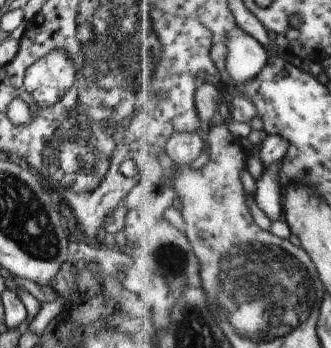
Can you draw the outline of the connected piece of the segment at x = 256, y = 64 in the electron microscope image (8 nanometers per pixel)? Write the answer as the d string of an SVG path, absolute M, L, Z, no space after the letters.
M240 31L227 42L227 70L237 84L248 84L265 70L270 56L257 37L247 32L241 35Z

